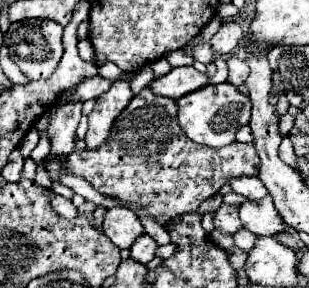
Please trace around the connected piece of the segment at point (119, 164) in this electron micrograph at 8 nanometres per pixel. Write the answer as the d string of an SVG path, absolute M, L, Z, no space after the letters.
M149 88L141 90L129 106L119 114L113 124L113 130L105 142L105 146L97 150L75 150L65 160L65 168L69 174L81 176L93 184L101 194L125 200L125 202L141 202L141 206L159 222L165 224L175 216L195 212L199 204L221 190L223 184L229 184L231 178L239 176L259 176L259 156L253 144L231 142L225 148L209 148L197 146L189 142L177 124L177 104L171 98L163 98L153 94Z

